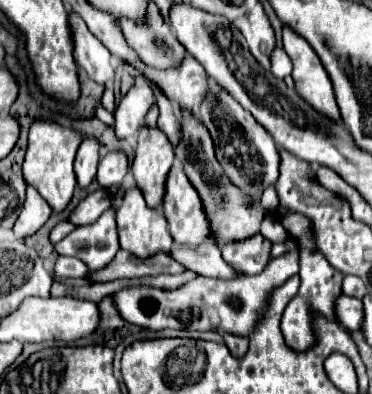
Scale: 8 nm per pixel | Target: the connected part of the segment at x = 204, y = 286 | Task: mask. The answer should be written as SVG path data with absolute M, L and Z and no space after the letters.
M294 249L270 259L264 272L258 276L240 276L234 280L218 280L196 276L176 290L160 290L152 286L128 286L112 294L118 314L136 326L162 330L162 328L186 328L186 330L214 330L236 336L248 336L262 318L266 298L290 276L299 272L299 250Z

